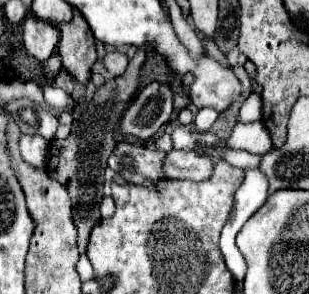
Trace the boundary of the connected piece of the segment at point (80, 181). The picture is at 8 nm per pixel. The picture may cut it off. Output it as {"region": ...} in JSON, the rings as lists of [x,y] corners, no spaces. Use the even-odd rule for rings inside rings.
{"region":[[[139,47],[123,75],[119,75],[113,81],[107,81],[103,87],[99,87],[91,101],[79,103],[73,109],[75,121],[73,121],[71,135],[63,141],[53,141],[49,145],[51,159],[49,159],[47,171],[49,171],[49,175],[53,175],[53,179],[57,179],[61,185],[65,185],[69,189],[69,195],[73,199],[73,217],[75,217],[73,221],[77,223],[77,229],[79,229],[77,245],[79,245],[81,255],[85,255],[89,235],[91,235],[93,227],[97,225],[97,219],[101,219],[99,205],[103,199],[103,171],[107,167],[107,157],[111,155],[113,147],[117,145],[115,131],[121,123],[121,117],[139,89],[139,73],[145,63],[145,53],[147,53],[147,47]]]}

